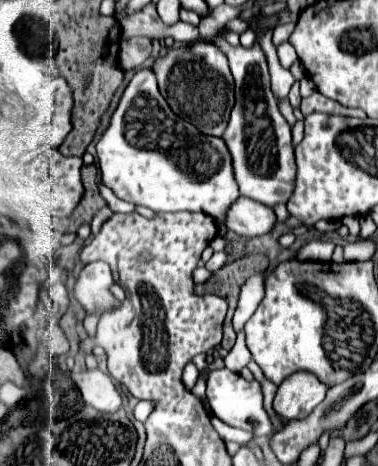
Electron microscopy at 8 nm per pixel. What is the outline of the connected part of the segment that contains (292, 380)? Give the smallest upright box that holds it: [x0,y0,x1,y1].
[274,372,328,420]

